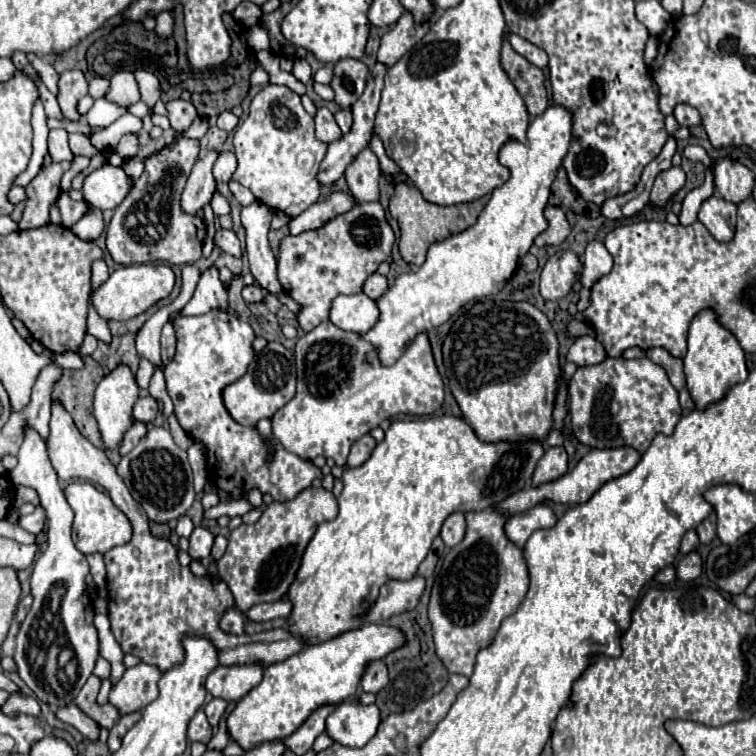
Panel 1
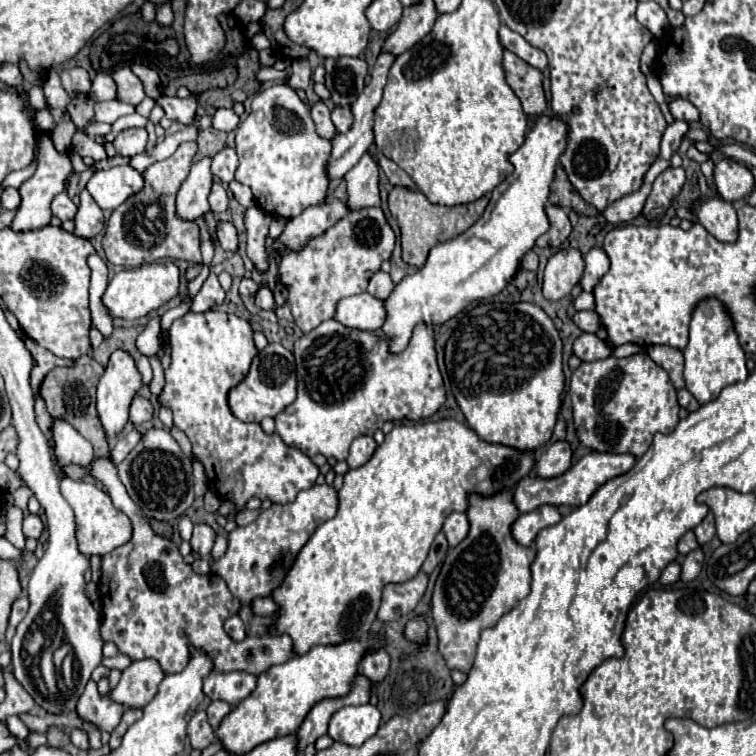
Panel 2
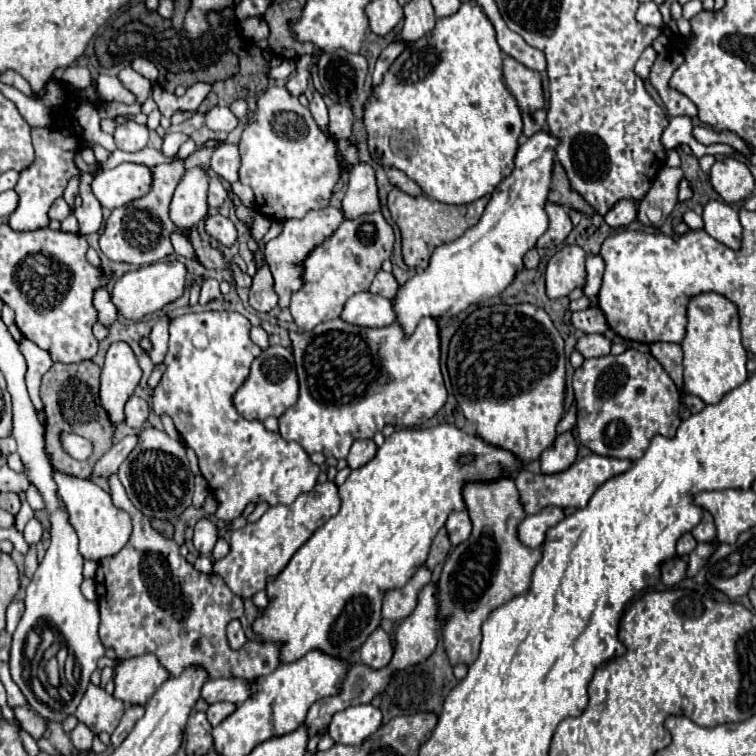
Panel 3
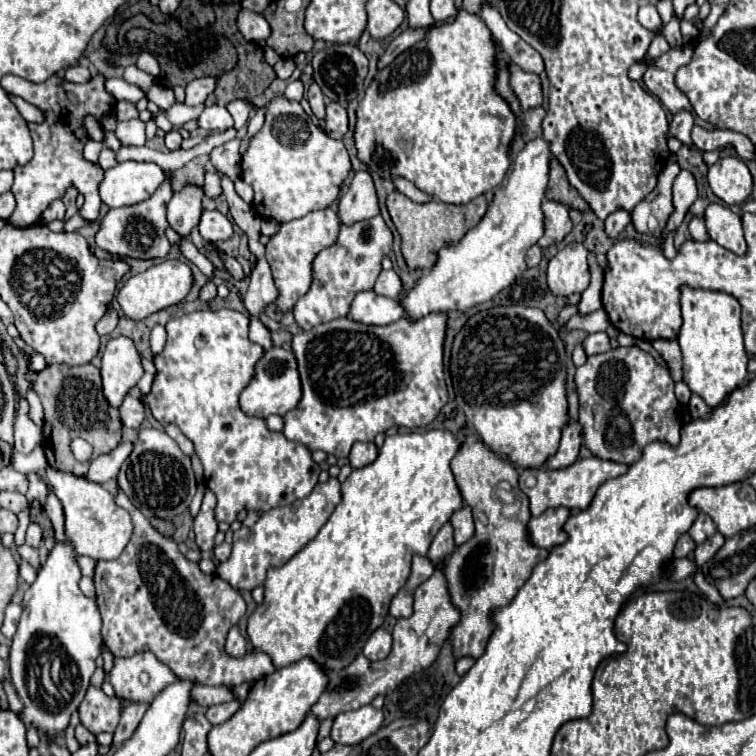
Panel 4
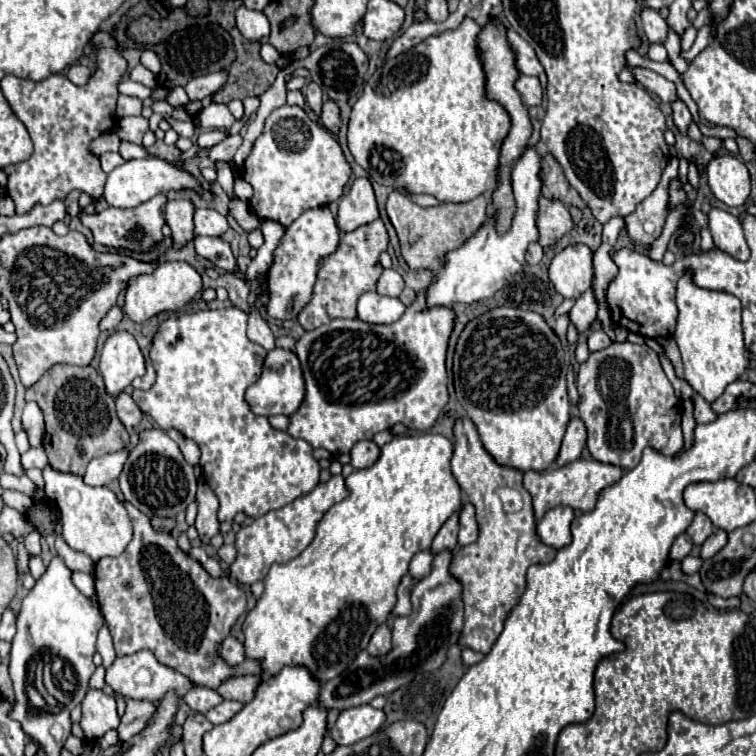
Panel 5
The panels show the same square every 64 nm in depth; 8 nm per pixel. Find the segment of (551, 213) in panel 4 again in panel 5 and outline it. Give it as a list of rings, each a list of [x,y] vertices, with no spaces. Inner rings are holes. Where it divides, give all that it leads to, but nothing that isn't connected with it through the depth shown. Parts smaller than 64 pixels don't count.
[[[540,198],[540,212],[538,212],[538,243],[542,247],[553,246],[566,232],[574,226],[568,208],[560,200]]]

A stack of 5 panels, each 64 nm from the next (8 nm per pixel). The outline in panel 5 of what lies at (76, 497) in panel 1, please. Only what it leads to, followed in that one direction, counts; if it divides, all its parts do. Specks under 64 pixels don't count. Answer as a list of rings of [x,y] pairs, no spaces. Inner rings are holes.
[[[50,465],[44,468],[44,482],[46,496],[56,500],[60,508],[62,536],[72,550],[88,554],[94,562],[104,556],[118,556],[124,552],[132,540],[132,522],[126,508],[112,490],[104,486],[88,486],[80,476],[58,472]]]

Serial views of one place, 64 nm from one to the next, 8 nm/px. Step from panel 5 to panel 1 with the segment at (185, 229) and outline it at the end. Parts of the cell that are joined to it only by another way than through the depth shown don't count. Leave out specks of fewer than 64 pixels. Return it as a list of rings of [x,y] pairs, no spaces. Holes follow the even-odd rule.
[[[208,152],[204,158],[200,158],[194,164],[192,174],[190,174],[184,194],[182,194],[182,208],[188,214],[200,212],[212,200],[212,194],[216,190],[216,184],[212,178],[212,166],[214,166],[216,158],[218,158],[218,152]]]

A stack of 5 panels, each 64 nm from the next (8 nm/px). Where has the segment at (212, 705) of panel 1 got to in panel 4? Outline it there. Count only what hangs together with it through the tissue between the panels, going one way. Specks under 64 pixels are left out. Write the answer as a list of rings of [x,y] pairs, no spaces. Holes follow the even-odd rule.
[[[236,700],[224,702],[224,704],[216,704],[216,706],[210,706],[210,708],[206,710],[206,718],[210,720],[210,724],[216,726],[216,724],[226,722],[238,708],[240,708],[240,702],[236,702]]]

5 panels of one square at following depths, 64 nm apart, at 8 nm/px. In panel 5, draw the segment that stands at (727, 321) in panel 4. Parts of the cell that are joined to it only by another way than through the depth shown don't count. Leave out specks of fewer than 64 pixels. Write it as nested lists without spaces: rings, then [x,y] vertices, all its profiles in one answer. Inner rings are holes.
[[[686,274],[678,282],[676,304],[680,316],[674,340],[682,352],[684,378],[694,388],[694,392],[698,392],[708,404],[712,404],[718,396],[722,396],[724,388],[738,380],[748,368],[740,326],[740,300],[728,292],[704,290],[692,284],[692,278]]]

